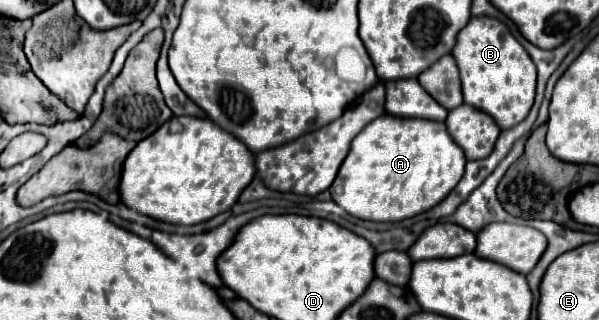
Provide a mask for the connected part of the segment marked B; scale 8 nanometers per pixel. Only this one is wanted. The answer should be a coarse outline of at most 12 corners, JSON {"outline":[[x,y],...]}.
{"outline":[[473,16],[453,48],[463,100],[519,124],[535,64],[509,28]]}

